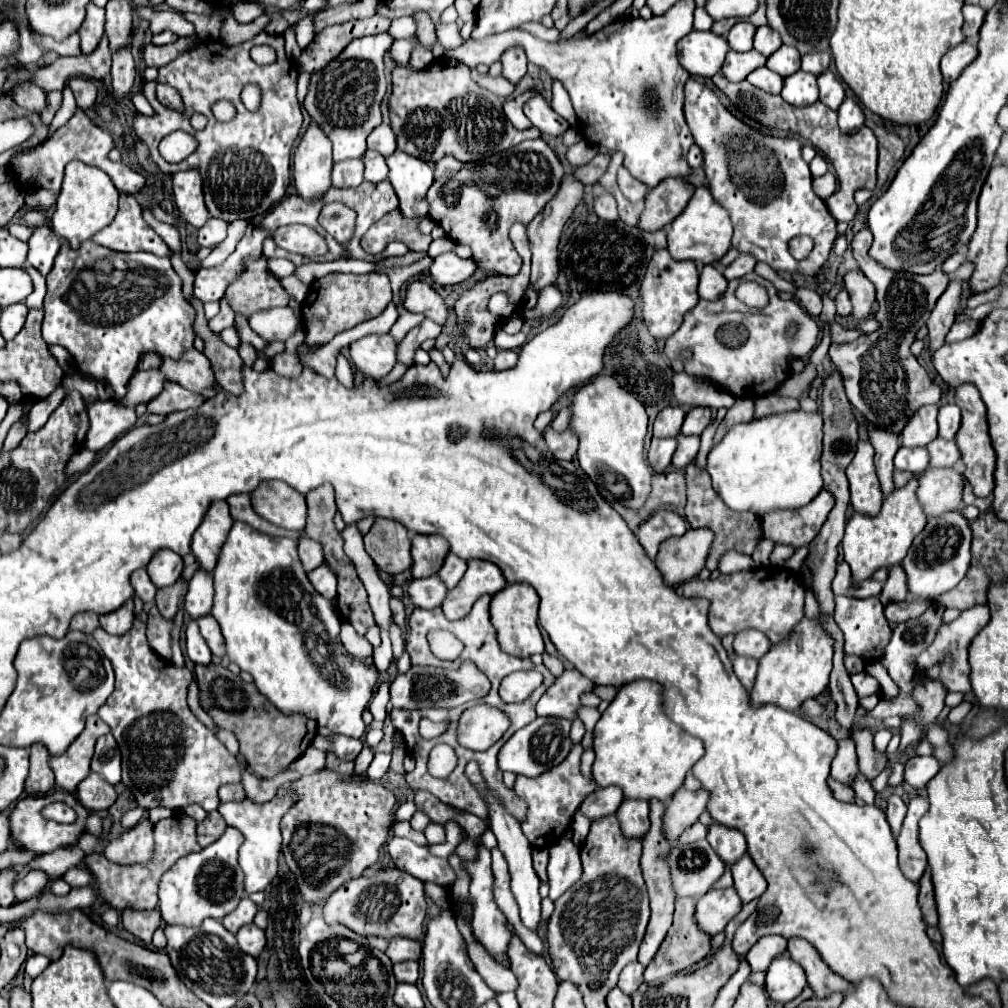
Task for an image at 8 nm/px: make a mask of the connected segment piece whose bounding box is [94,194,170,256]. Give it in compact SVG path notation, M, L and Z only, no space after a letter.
M120 196L120 210L106 230L94 234L94 242L116 252L152 252L158 256L170 256L164 240L142 218L142 206L136 198Z

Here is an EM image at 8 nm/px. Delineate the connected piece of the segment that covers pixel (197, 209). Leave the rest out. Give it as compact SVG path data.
M182 170L176 172L172 178L172 190L174 190L174 202L186 222L200 228L210 218L204 196L202 196L202 178L198 170Z

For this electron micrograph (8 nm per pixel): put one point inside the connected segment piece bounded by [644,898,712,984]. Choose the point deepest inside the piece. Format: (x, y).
(686, 943)

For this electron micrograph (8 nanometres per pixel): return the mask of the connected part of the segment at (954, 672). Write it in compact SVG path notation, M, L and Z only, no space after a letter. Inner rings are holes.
M976 604L968 610L962 610L960 616L954 622L940 626L934 642L926 648L926 652L922 652L916 658L916 668L920 672L920 678L936 678L936 680L944 682L950 692L964 692L966 694L970 690L968 644L988 622L990 622L990 608L982 606L982 604Z

